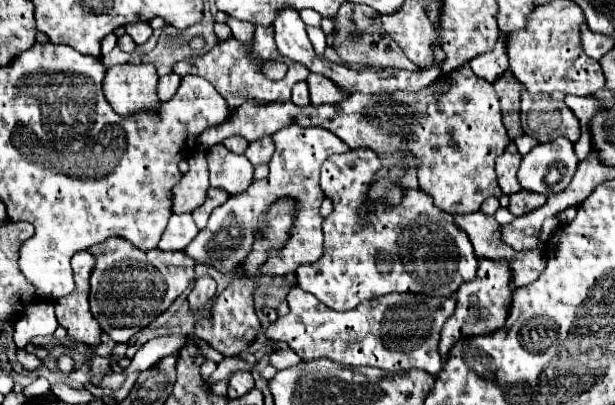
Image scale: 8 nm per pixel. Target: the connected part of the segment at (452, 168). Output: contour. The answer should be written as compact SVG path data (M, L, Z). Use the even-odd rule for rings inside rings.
M469 64L459 66L457 70L451 72L451 88L443 92L441 96L435 96L431 88L423 88L419 92L395 92L395 94L347 94L341 102L337 104L325 104L325 106L295 106L293 102L243 102L239 110L233 114L233 118L217 128L209 128L199 136L199 142L203 146L215 146L217 142L223 142L229 136L243 136L249 142L259 140L263 136L271 136L279 132L283 126L323 126L337 134L343 142L347 142L351 148L369 148L373 152L393 152L399 148L413 152L419 158L417 164L417 174L419 174L419 188L433 198L433 204L449 214L467 214L467 212L477 212L481 202L487 200L489 196L501 198L503 192L497 184L495 176L495 158L501 156L507 146L509 146L509 136L507 130L501 122L501 108L499 108L499 96L493 90L489 82L483 82Z

